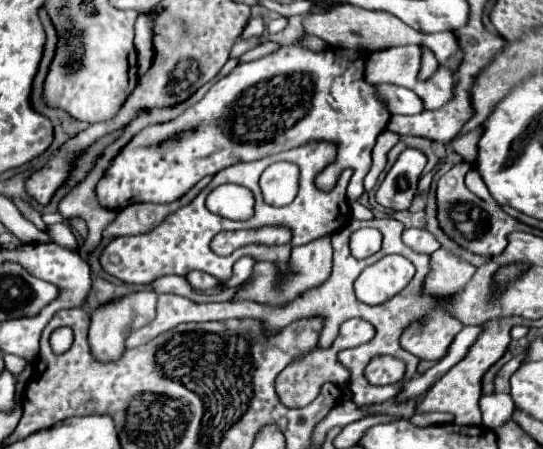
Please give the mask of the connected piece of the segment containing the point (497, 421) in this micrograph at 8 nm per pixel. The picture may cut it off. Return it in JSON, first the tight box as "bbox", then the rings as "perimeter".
{"bbox":[479,393,515,429],"perimeter":[[[491,393],[479,399],[479,409],[483,413],[483,425],[487,425],[489,429],[495,429],[495,427],[501,427],[501,423],[511,421],[515,403],[507,393]]]}

